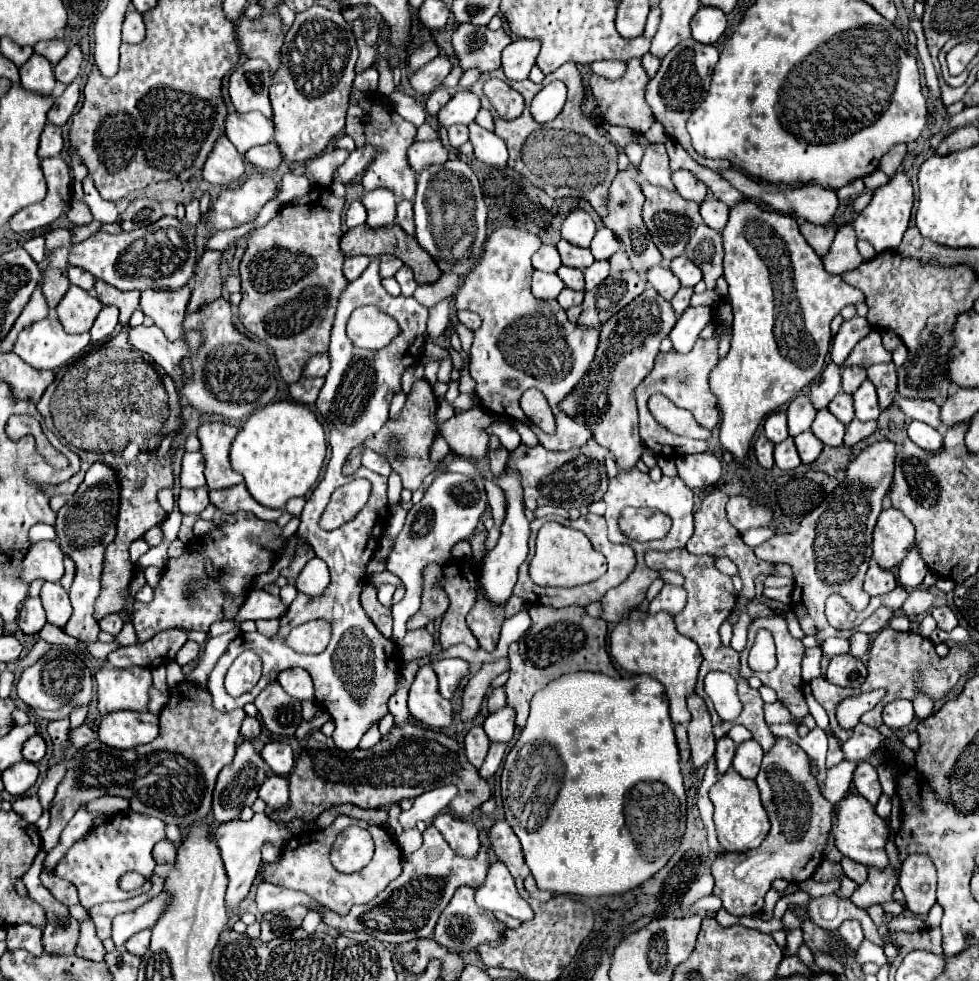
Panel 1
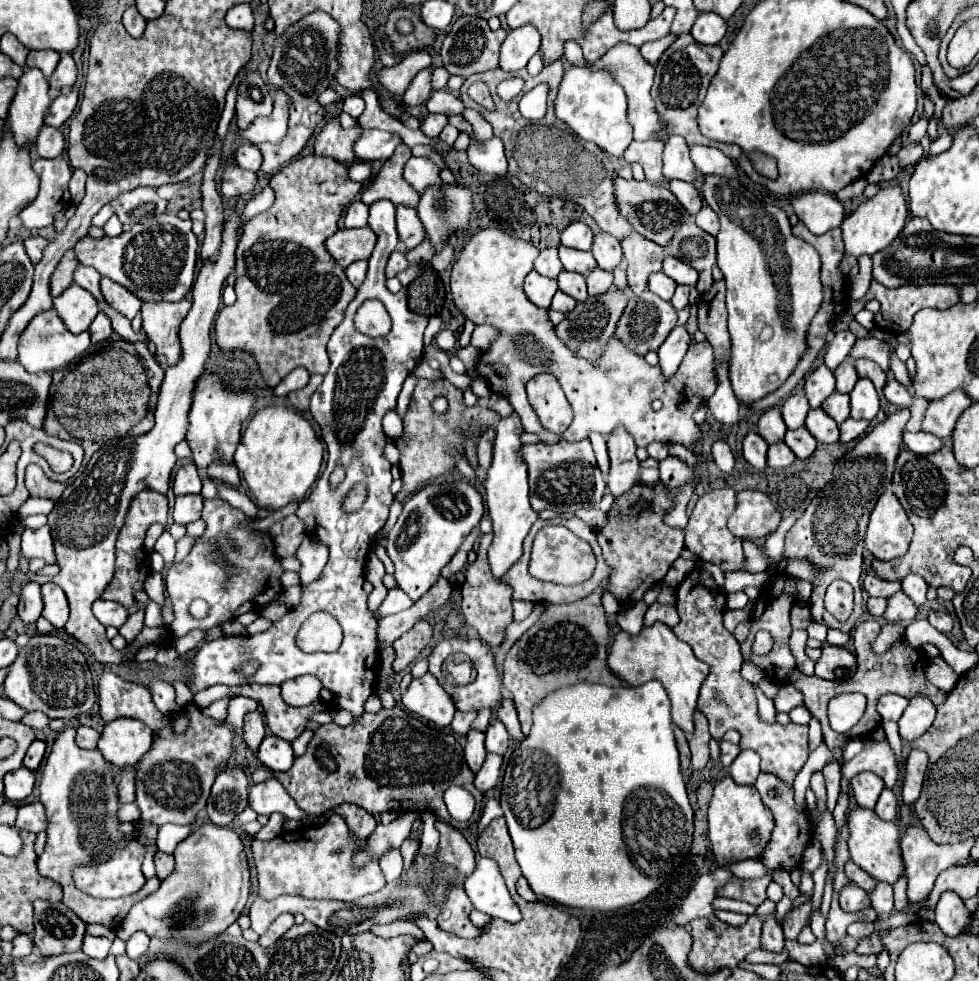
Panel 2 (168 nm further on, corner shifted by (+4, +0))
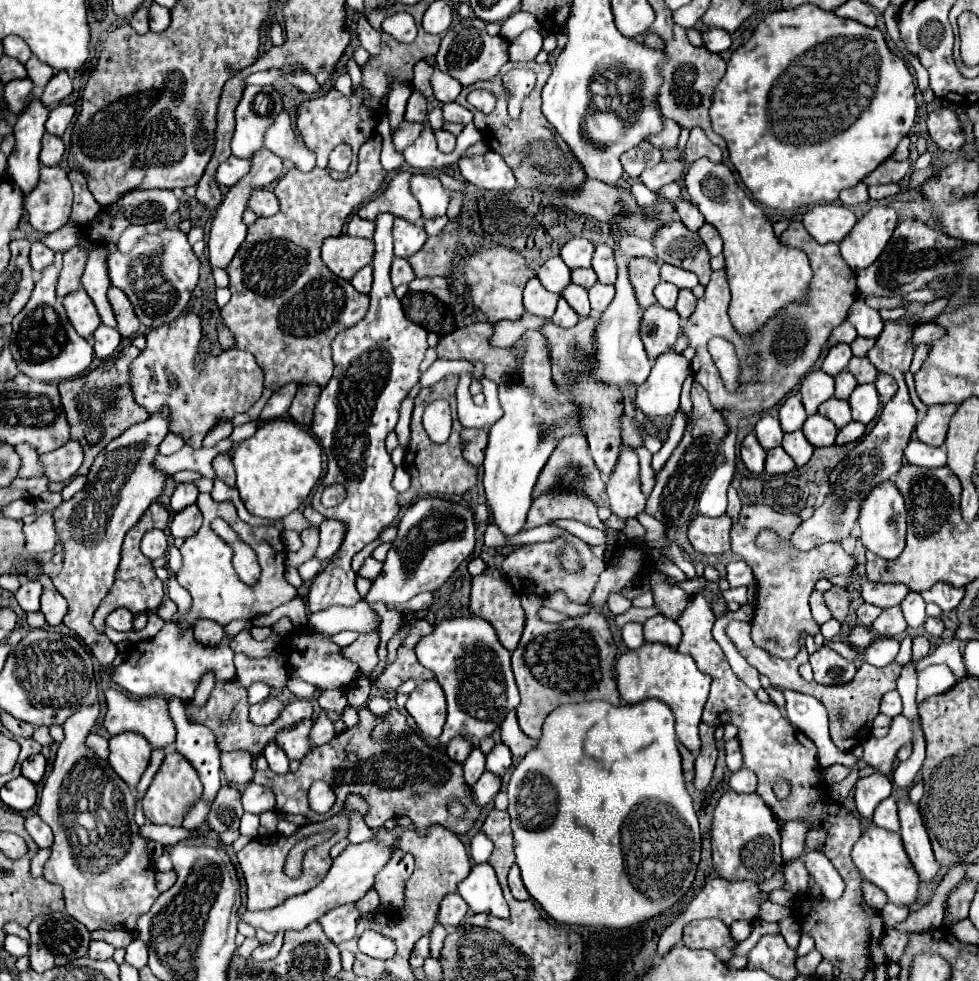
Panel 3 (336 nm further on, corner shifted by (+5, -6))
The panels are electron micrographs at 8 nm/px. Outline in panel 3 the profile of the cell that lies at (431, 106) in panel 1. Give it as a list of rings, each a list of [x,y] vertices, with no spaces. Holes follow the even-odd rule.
[[[446,103],[442,105],[442,111],[444,111],[444,119],[448,123],[462,123],[462,125],[468,125],[472,121],[472,111],[458,105],[458,103]]]

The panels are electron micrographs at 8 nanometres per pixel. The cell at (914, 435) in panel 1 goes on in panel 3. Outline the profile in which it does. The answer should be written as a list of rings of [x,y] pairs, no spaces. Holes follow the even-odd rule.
[[[910,441],[904,451],[904,457],[910,465],[926,467],[926,469],[936,469],[946,465],[946,451],[942,447],[924,445],[920,441]]]

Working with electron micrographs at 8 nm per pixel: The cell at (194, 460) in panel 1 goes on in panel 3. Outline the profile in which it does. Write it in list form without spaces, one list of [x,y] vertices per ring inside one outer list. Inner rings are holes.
[[[182,483],[176,487],[174,495],[172,495],[172,501],[170,501],[170,507],[174,513],[182,511],[184,507],[188,505],[194,505],[196,503],[196,497],[198,497],[198,489],[192,485],[192,483]]]

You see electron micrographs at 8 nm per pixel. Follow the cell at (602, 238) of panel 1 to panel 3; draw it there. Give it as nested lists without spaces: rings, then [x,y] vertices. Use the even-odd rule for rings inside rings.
[[[596,245],[594,259],[592,259],[592,269],[596,271],[600,283],[612,285],[616,281],[616,263],[614,263],[614,255],[612,255],[612,247]]]

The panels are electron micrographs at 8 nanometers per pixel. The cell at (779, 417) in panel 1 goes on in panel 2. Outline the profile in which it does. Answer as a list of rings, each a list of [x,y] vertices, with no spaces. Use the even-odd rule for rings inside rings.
[[[771,407],[767,409],[759,423],[757,423],[757,433],[767,441],[767,443],[781,443],[783,437],[785,437],[785,423],[783,423],[783,417],[781,417],[781,411],[779,407]]]

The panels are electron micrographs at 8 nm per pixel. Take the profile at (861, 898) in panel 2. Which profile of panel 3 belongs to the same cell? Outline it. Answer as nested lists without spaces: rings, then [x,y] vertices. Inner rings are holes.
[[[808,851],[804,855],[804,865],[810,871],[810,877],[820,885],[826,899],[838,899],[844,891],[844,881],[830,863],[830,859],[820,851]]]

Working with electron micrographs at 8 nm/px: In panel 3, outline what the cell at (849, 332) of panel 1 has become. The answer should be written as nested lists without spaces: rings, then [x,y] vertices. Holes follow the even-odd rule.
[[[838,343],[830,349],[830,353],[826,355],[824,363],[822,363],[822,369],[828,373],[828,375],[838,375],[840,371],[846,369],[848,361],[852,359],[852,351],[850,351],[850,345],[846,343]]]

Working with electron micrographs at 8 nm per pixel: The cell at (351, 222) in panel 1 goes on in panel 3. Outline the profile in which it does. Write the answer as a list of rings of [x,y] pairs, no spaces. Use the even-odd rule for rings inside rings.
[[[352,215],[350,223],[348,223],[348,235],[372,239],[372,235],[374,235],[374,221],[366,221],[366,219],[360,219],[358,215]]]

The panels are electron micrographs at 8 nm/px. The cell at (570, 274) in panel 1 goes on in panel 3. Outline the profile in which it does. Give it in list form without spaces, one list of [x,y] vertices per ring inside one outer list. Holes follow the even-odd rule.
[[[570,283],[570,285],[564,289],[562,297],[568,301],[568,305],[570,305],[570,307],[572,307],[572,309],[574,309],[574,311],[580,315],[580,317],[588,317],[588,315],[590,315],[588,291],[586,291],[584,287]]]

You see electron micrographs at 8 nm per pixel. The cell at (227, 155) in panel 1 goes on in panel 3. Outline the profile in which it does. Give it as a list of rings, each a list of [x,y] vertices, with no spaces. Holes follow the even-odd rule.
[[[256,189],[248,201],[248,207],[258,215],[258,217],[270,217],[280,209],[280,203],[270,189]]]

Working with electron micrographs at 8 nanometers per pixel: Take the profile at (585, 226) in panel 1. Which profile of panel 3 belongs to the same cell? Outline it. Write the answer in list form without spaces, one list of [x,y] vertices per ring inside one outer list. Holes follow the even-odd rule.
[[[570,239],[562,247],[560,257],[570,269],[578,269],[578,267],[590,267],[592,253],[594,253],[594,245],[588,239]]]

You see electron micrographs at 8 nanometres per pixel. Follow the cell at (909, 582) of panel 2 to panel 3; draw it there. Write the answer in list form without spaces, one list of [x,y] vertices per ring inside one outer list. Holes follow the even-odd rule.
[[[910,593],[904,601],[902,601],[902,613],[904,613],[904,619],[906,619],[906,623],[908,623],[908,627],[912,627],[912,629],[916,629],[916,627],[920,627],[924,621],[926,621],[926,603],[924,603],[924,599],[920,597],[920,593]]]

